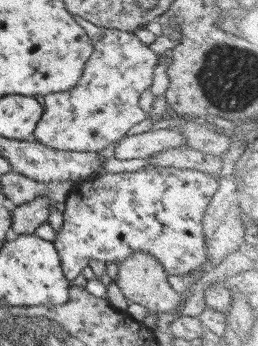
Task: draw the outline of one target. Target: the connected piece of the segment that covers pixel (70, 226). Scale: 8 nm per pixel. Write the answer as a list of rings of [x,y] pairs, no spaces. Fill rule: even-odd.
[[[150,165],[129,173],[94,175],[71,185],[64,201],[64,210],[61,212],[63,223],[52,242],[67,281],[78,282],[80,271],[84,266],[88,266],[90,260],[118,265],[137,250],[151,254],[168,275],[182,276],[203,268],[206,268],[206,271],[215,270],[216,264],[210,264],[207,257],[201,218],[211,196],[219,188],[218,179],[219,177],[216,180],[209,173],[192,169]]]

